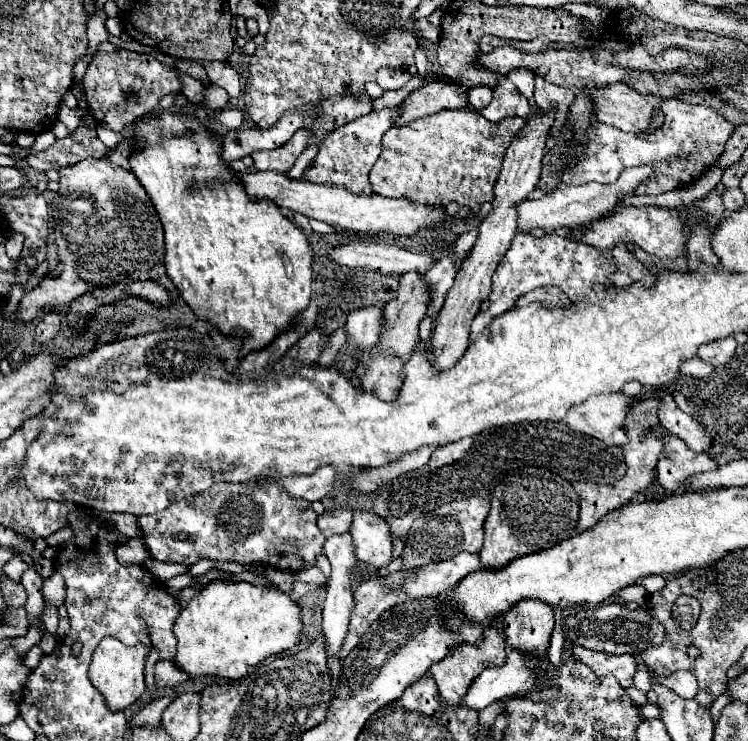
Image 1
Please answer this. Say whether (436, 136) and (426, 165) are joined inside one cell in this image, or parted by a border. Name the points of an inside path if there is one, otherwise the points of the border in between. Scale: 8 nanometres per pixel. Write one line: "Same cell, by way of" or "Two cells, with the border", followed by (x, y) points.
Same cell, by way of (432, 151)

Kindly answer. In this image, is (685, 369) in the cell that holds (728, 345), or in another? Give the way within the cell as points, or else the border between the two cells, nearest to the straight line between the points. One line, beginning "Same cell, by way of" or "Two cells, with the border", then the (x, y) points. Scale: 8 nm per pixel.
Two cells, with the border (697, 356), (701, 357), (701, 360), (706, 361), (706, 363), (709, 363), (711, 366), (714, 366), (715, 368)

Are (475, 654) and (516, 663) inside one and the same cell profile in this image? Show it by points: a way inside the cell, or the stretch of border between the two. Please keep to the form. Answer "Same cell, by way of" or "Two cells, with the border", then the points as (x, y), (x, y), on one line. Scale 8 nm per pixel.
Two cells, with the border (461, 706), (462, 699), (466, 696), (472, 681), (486, 667), (501, 667), (504, 665), (510, 649)

